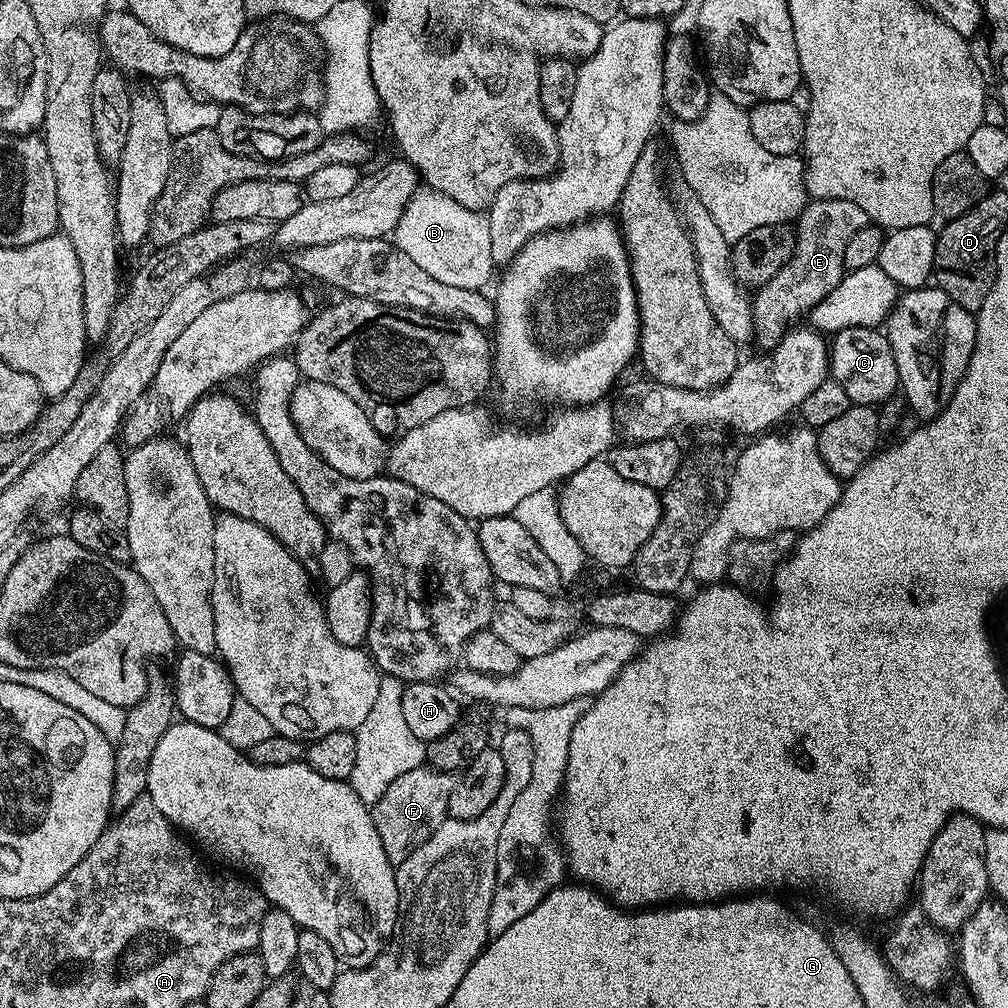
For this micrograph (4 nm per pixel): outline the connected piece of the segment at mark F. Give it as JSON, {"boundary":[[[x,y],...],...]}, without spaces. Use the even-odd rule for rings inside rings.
{"boundary":[[[421,766],[394,778],[394,782],[386,786],[386,794],[371,805],[370,811],[378,838],[382,838],[382,850],[386,850],[388,857],[397,861],[410,858],[410,854],[414,854],[414,850],[418,850],[418,846],[422,846],[422,842],[442,826],[442,822],[448,819],[450,794],[455,781],[451,773]]]}

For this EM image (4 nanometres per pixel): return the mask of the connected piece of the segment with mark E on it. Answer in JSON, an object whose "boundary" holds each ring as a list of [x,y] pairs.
{"boundary":[[[812,200],[804,205],[794,224],[796,245],[794,246],[794,254],[790,258],[790,262],[786,262],[782,266],[782,270],[778,270],[778,274],[774,274],[774,278],[770,278],[770,282],[761,284],[759,288],[755,289],[754,295],[751,297],[752,335],[754,344],[760,347],[757,349],[773,349],[793,325],[797,323],[795,320],[799,316],[802,316],[802,318],[807,317],[811,309],[822,302],[838,286],[846,273],[844,266],[846,242],[850,242],[850,238],[854,238],[854,234],[858,234],[858,230],[869,227],[869,224],[868,216],[862,210],[858,210],[858,206],[854,206],[854,202],[846,202],[845,200]]]}

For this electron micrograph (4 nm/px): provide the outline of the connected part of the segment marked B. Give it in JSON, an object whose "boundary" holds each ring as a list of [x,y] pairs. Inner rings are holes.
{"boundary":[[[417,190],[402,210],[394,243],[426,274],[446,286],[479,291],[487,284],[494,265],[490,254],[490,222],[483,211],[462,206],[441,192]]]}

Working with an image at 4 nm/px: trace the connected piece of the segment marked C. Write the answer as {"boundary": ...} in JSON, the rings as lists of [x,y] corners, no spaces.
{"boundary":[[[876,328],[844,329],[835,333],[830,340],[830,376],[831,379],[846,390],[846,398],[850,398],[853,404],[867,404],[879,406],[885,400],[893,399],[897,395],[900,379],[898,378],[898,366],[894,362],[892,347],[887,335]]]}

